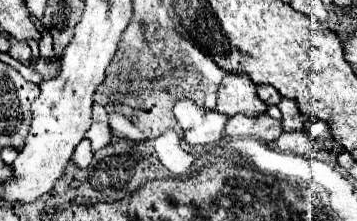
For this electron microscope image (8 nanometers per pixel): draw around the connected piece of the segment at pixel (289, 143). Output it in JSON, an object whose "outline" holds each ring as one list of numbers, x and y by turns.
{"outline":[[282,133,276,143,274,143,276,149,284,151,284,153,294,153,294,155,304,155,304,157,310,157,312,153,318,151,318,145,306,135,306,133]]}

